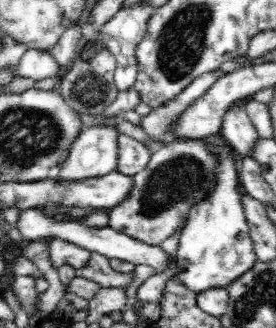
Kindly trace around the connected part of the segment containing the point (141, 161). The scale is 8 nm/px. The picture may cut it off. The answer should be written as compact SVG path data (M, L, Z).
M119 133L117 171L120 174L133 177L136 173L147 167L151 151L139 140L126 134Z

